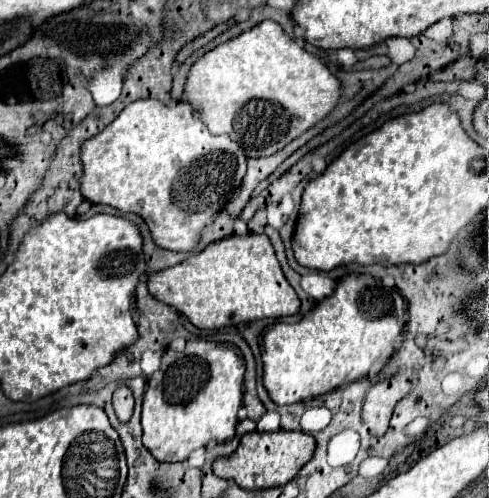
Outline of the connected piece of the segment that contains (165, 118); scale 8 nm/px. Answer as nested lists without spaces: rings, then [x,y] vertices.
[[[139,99],[127,105],[99,135],[81,145],[81,165],[81,195],[87,201],[139,215],[147,223],[153,243],[163,249],[191,251],[197,245],[203,227],[219,215],[225,201],[237,191],[247,169],[247,157],[227,135],[209,133],[207,125],[193,115],[187,101],[163,105],[157,99]]]

